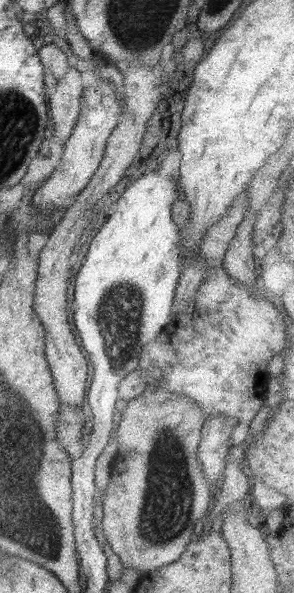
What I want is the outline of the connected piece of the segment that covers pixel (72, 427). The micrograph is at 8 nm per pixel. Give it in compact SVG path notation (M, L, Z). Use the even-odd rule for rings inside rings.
M59 405L56 410L57 444L62 448L70 462L71 457L80 456L84 445L81 445L81 432L83 432L83 423L86 418L80 411L80 408L73 408L69 405Z

